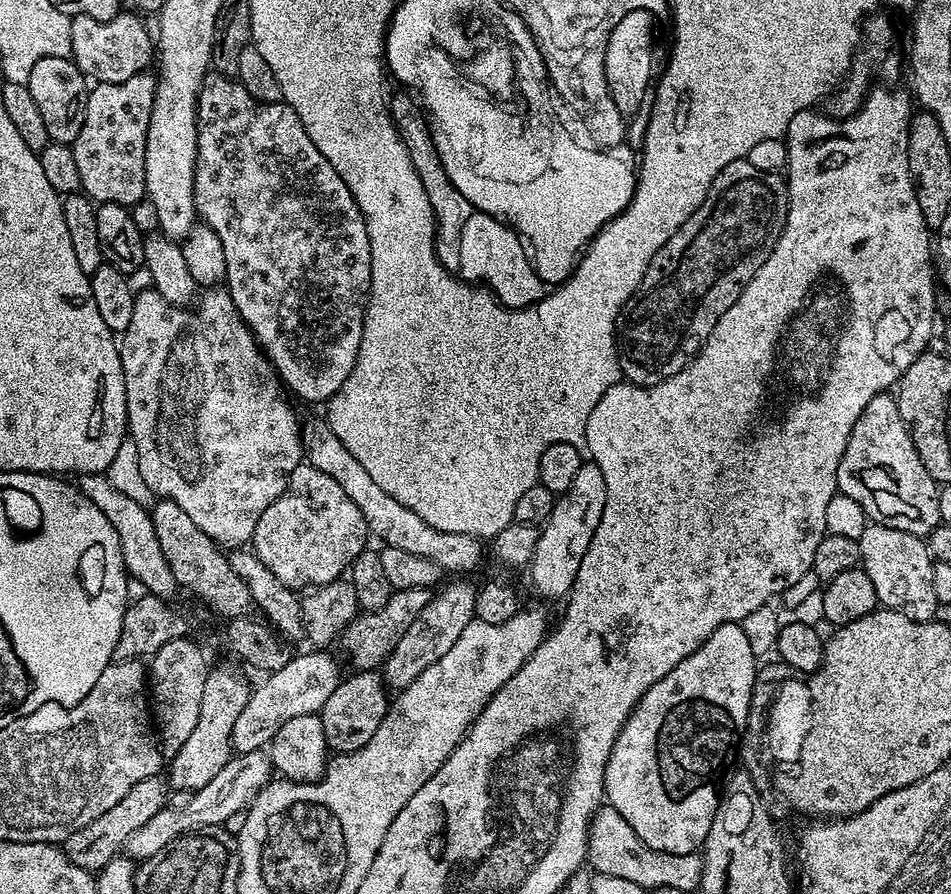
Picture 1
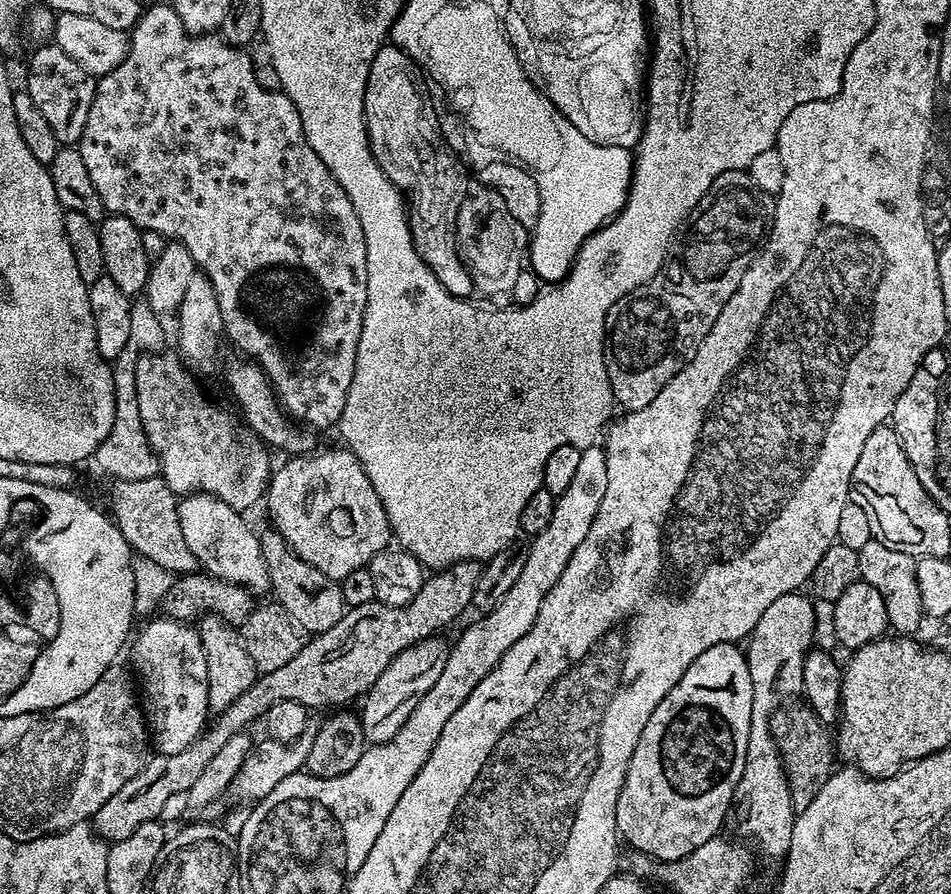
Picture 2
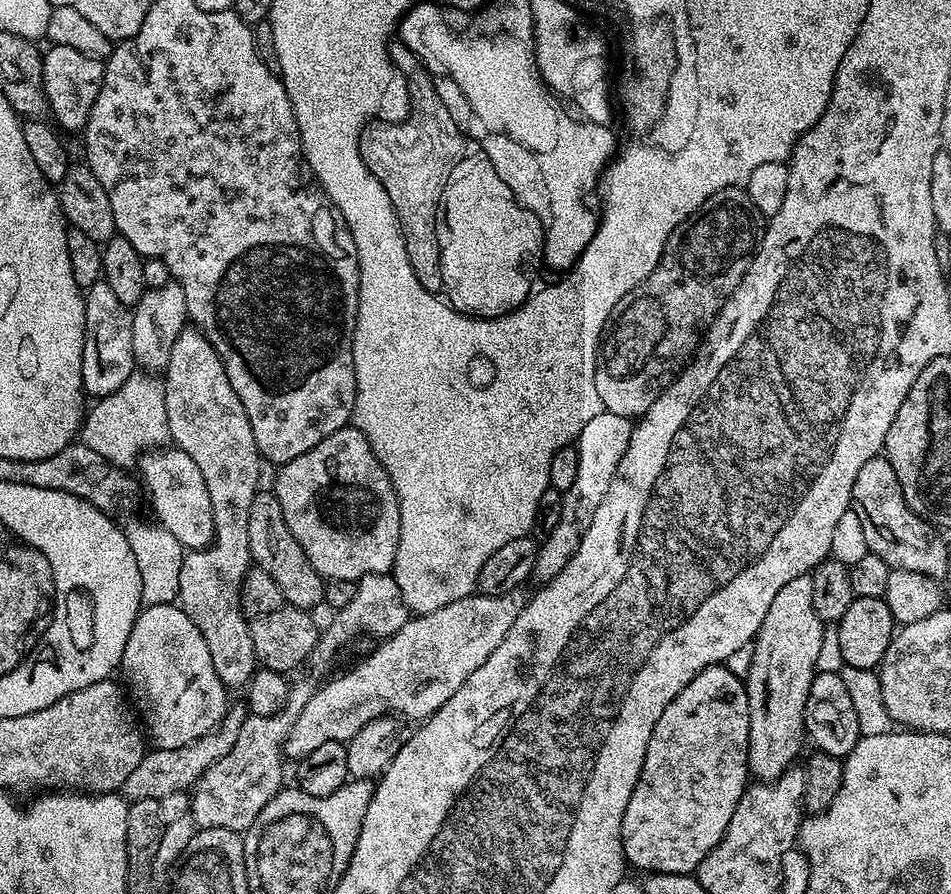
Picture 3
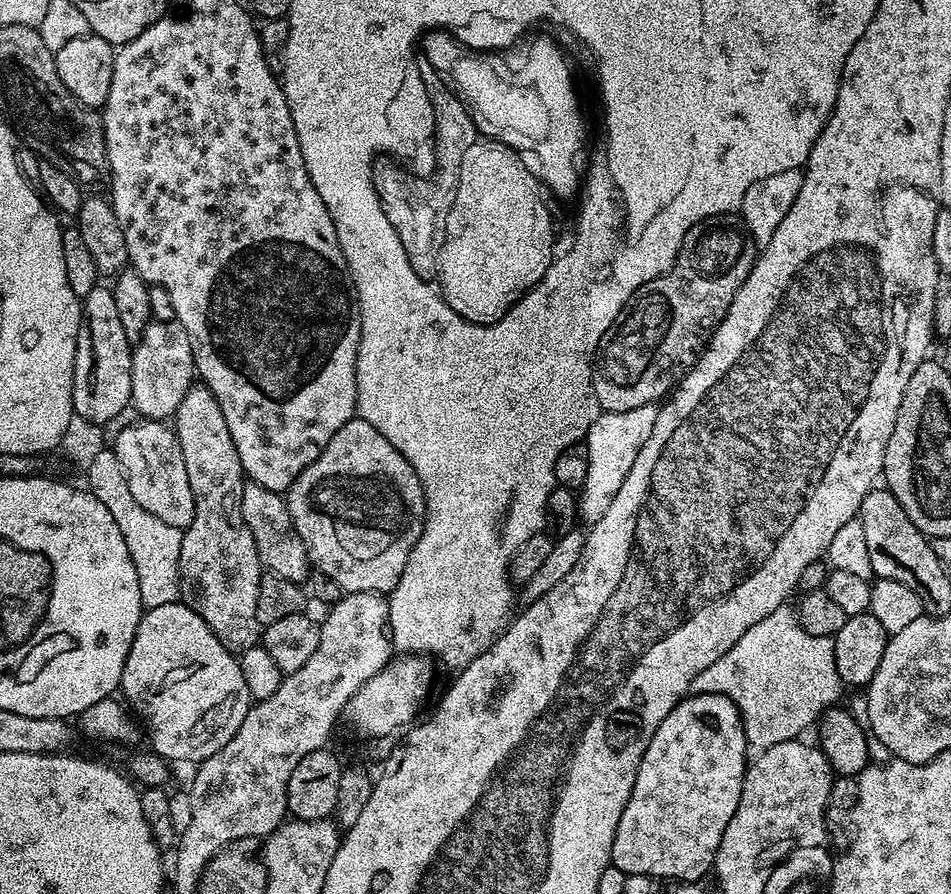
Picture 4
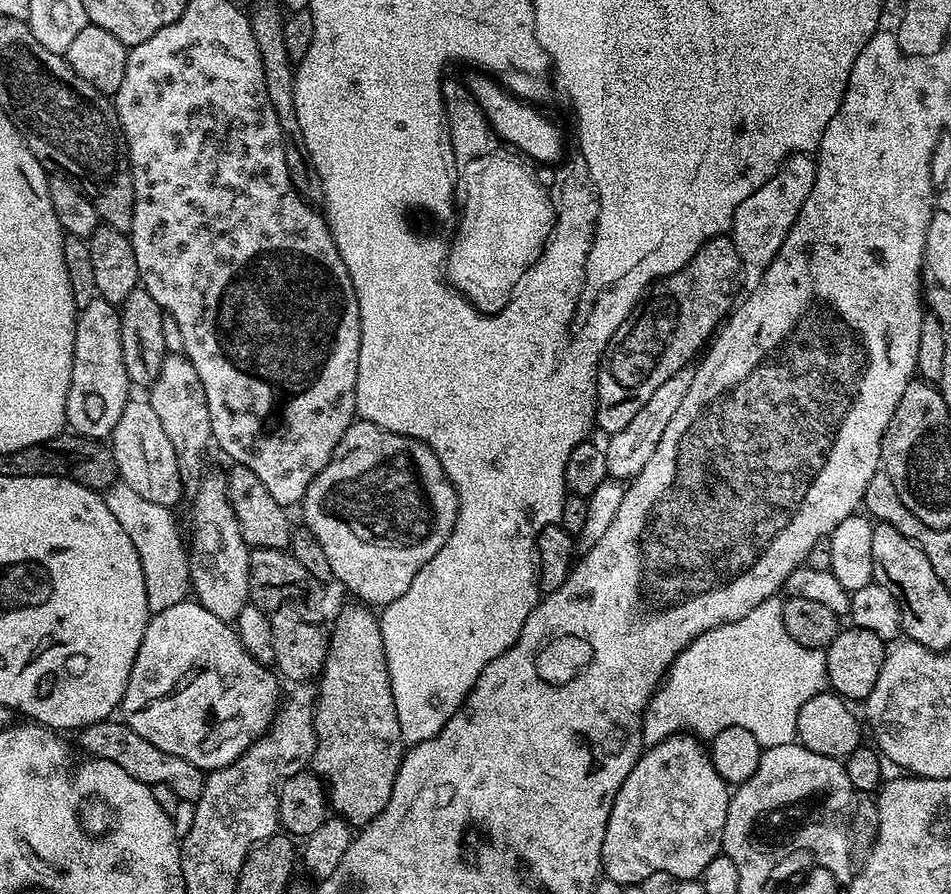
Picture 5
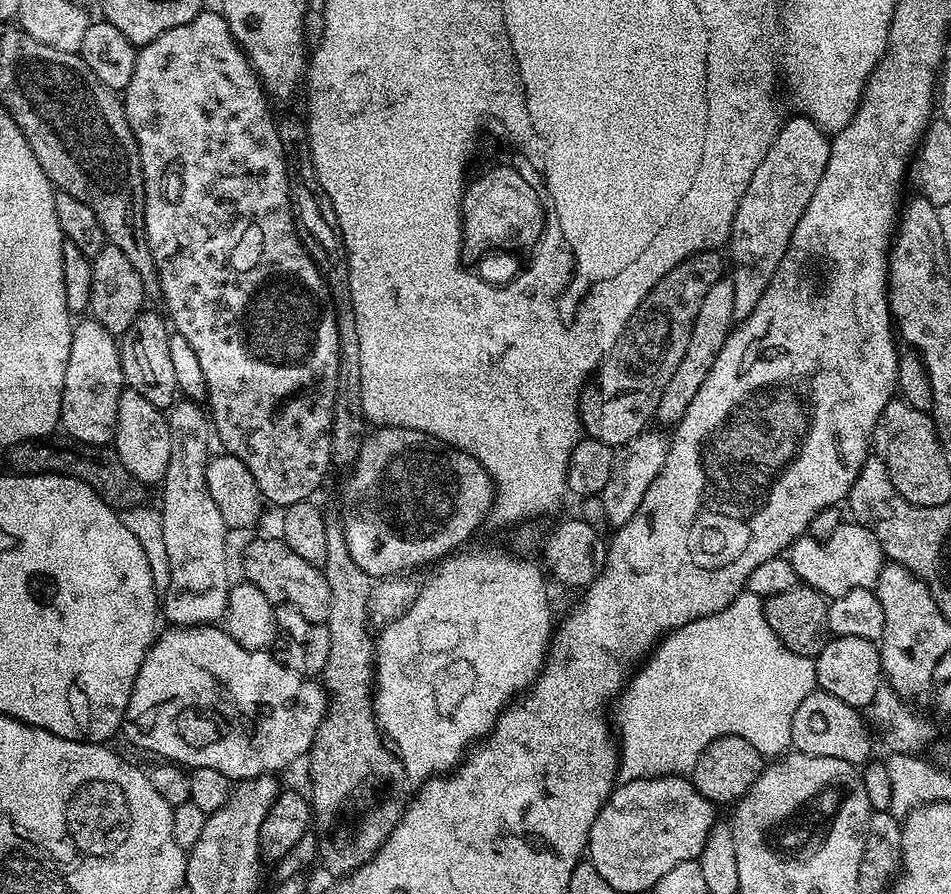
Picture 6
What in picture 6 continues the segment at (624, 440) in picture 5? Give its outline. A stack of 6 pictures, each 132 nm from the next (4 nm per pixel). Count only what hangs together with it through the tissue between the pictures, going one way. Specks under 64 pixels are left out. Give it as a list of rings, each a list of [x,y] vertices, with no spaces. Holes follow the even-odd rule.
[[[731,275],[720,277],[710,290],[706,290],[706,298],[702,298],[702,306],[698,306],[698,318],[694,318],[694,330],[690,330],[690,346],[686,346],[686,354],[682,362],[678,362],[678,370],[674,370],[674,378],[666,382],[666,390],[662,390],[660,405],[656,407],[655,419],[664,424],[674,426],[686,414],[690,402],[694,402],[694,394],[698,394],[698,386],[706,382],[706,374],[710,374],[710,366],[714,366],[714,358],[726,346],[726,338],[734,327],[734,282]]]

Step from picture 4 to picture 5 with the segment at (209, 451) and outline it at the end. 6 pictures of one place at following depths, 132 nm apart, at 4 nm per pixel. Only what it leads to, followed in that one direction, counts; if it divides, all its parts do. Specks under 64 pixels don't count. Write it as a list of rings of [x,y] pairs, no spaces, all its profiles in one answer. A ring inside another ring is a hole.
[[[205,471],[200,478],[200,484],[194,490],[196,496],[192,500],[192,542],[190,538],[190,547],[188,551],[188,582],[190,585],[191,595],[196,603],[200,604],[206,610],[210,610],[210,614],[215,614],[216,617],[223,620],[234,622],[238,618],[238,614],[242,614],[242,610],[249,604],[248,591],[250,590],[250,549],[248,543],[242,538],[242,530],[238,526],[238,518],[234,518],[234,506],[230,506],[230,498],[228,497],[228,478],[223,471],[211,472]]]

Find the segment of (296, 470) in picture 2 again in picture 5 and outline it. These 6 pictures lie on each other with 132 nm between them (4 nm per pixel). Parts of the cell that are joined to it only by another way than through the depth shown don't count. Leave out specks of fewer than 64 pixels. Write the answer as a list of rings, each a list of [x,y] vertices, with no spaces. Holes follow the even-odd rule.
[[[357,419],[346,434],[342,434],[338,446],[334,446],[330,462],[326,462],[318,478],[310,482],[303,508],[303,527],[318,538],[330,562],[333,581],[349,588],[357,601],[368,606],[383,606],[394,602],[394,598],[402,598],[410,582],[414,582],[414,574],[442,550],[456,525],[460,499],[430,446],[409,436],[394,434],[368,420]]]

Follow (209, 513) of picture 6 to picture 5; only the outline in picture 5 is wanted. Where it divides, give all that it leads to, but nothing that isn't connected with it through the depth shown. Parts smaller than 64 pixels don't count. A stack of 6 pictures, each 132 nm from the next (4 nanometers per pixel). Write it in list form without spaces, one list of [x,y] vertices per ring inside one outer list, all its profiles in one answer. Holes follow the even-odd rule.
[[[183,354],[165,355],[162,370],[156,381],[152,383],[146,399],[154,406],[154,414],[162,422],[162,430],[166,430],[166,438],[170,438],[170,446],[174,446],[174,458],[178,458],[178,474],[185,489],[195,490],[205,471],[204,455],[208,452],[208,444],[213,443],[210,426],[210,410],[206,406],[206,390],[202,390],[202,382],[194,366]]]

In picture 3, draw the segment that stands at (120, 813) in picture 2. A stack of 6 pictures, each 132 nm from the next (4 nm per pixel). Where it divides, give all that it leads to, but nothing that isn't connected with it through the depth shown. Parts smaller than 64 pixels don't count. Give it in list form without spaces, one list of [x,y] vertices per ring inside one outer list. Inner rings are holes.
[[[233,703],[213,732],[208,732],[202,738],[181,748],[153,747],[151,750],[145,751],[142,762],[138,762],[138,766],[130,773],[130,778],[126,778],[122,789],[123,795],[129,801],[142,798],[160,801],[162,798],[166,798],[166,794],[188,792],[202,778],[202,774],[206,774],[206,770],[210,770],[210,766],[214,766],[214,762],[218,762],[218,758],[230,754],[230,749],[238,738],[238,730],[242,730],[249,715],[250,713],[243,703]]]

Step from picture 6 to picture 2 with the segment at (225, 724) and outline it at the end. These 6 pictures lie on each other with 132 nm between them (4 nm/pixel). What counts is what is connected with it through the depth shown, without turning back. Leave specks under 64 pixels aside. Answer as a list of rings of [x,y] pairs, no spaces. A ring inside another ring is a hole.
[[[149,619],[149,624],[140,633],[137,631],[131,641],[131,667],[138,681],[142,711],[155,751],[159,754],[178,754],[178,750],[186,750],[186,746],[202,735],[210,720],[206,654],[202,654],[199,631],[191,623],[154,619]]]

